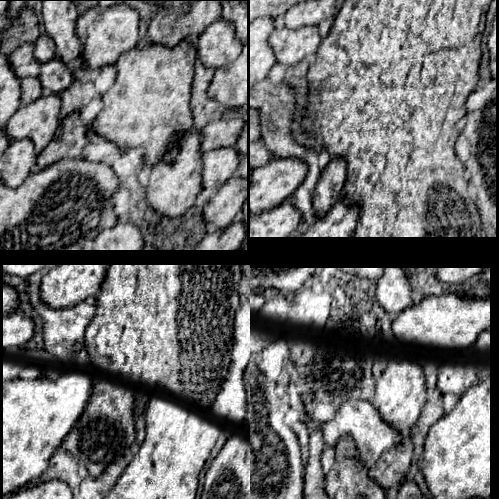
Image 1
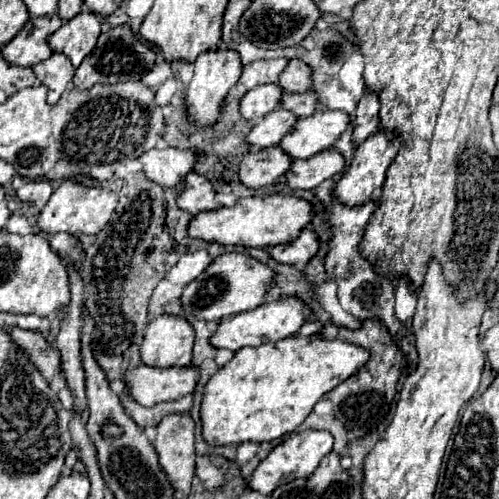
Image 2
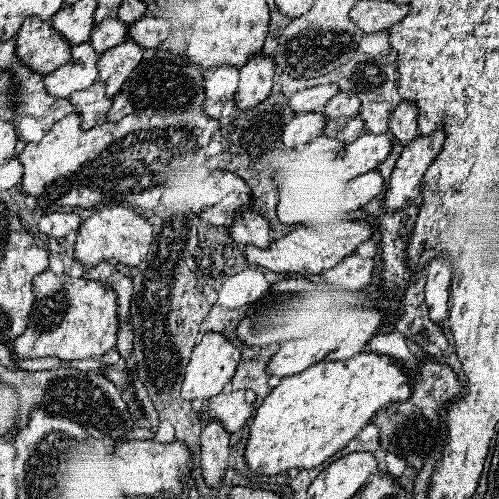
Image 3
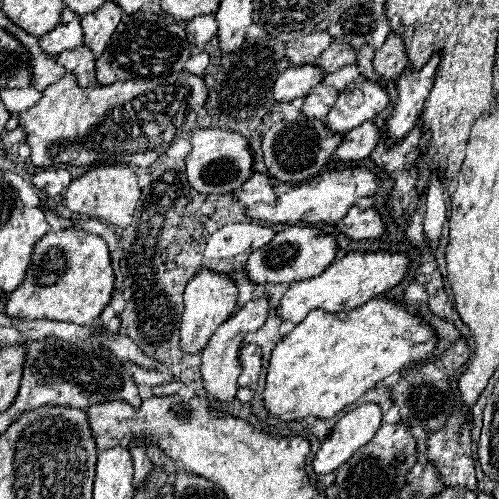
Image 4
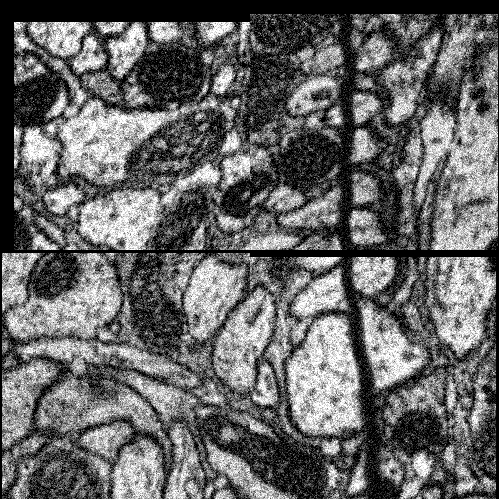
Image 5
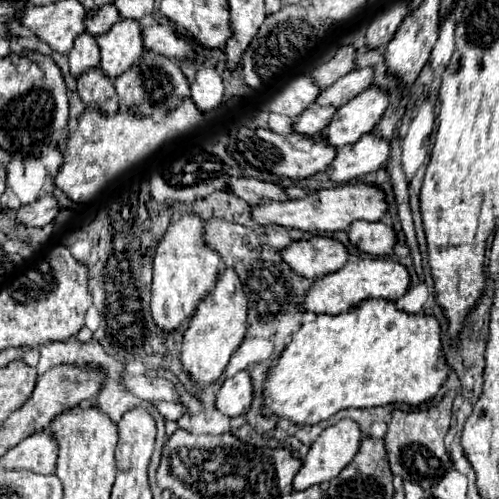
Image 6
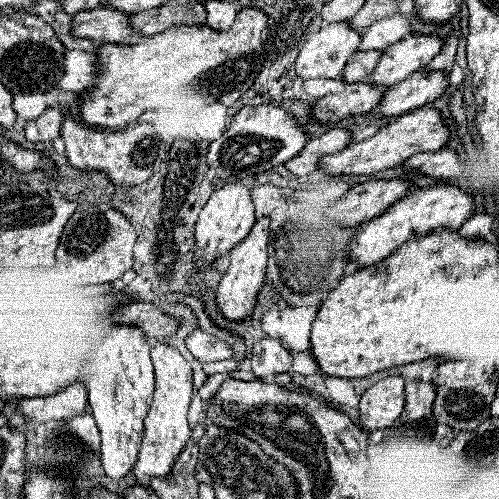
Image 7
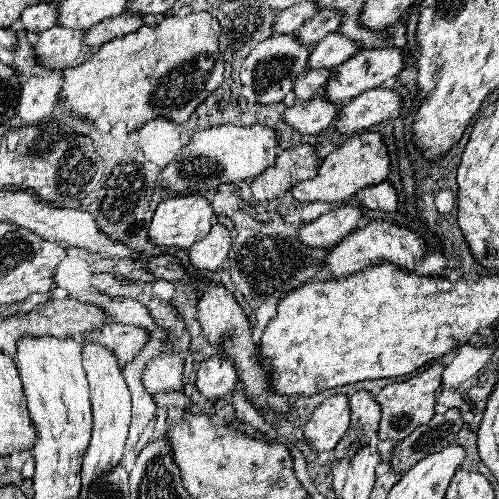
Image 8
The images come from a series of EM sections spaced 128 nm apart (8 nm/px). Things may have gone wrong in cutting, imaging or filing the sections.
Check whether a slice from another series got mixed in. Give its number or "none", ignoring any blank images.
none

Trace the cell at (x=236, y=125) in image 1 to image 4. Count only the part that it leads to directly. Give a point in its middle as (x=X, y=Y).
(x=306, y=50)

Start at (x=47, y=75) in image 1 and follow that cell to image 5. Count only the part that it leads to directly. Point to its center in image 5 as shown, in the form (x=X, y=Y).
(x=166, y=28)

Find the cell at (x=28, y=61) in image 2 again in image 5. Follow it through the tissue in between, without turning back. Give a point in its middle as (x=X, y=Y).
(x=93, y=58)

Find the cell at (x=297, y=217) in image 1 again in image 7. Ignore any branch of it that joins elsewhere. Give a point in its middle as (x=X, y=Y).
(x=424, y=87)

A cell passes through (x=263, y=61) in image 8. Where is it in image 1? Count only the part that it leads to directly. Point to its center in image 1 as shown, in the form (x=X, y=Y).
(x=219, y=167)

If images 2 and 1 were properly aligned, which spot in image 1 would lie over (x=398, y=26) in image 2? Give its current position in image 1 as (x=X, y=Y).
(x=368, y=66)

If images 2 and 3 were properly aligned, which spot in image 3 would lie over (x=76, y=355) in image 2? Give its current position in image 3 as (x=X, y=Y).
(x=117, y=396)

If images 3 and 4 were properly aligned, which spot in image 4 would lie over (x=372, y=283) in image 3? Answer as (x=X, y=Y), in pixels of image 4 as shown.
(x=361, y=241)

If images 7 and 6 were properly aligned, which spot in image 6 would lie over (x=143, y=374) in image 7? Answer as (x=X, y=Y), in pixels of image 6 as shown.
(x=108, y=426)

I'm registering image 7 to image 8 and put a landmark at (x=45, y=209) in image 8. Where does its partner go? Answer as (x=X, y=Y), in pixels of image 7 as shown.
(x=117, y=180)

